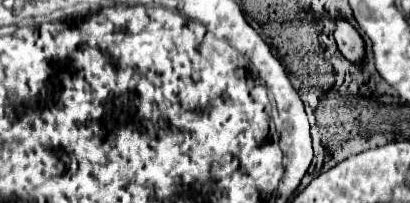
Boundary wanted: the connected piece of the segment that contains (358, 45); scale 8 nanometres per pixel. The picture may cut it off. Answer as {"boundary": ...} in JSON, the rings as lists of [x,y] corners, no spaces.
{"boundary":[[[345,19],[337,21],[335,41],[337,41],[337,47],[339,47],[339,51],[345,59],[353,61],[355,65],[359,65],[365,59],[365,41],[363,41],[363,37]]]}

